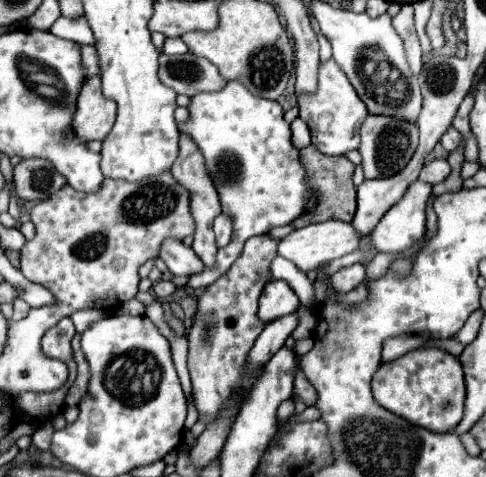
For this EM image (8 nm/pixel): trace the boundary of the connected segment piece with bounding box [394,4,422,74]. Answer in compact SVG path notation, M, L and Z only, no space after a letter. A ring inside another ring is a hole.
M402 4L400 12L394 16L394 28L404 42L412 72L418 74L422 68L422 60L420 60L422 52L420 52L420 40L418 40L416 28L414 28L414 6L412 4Z

